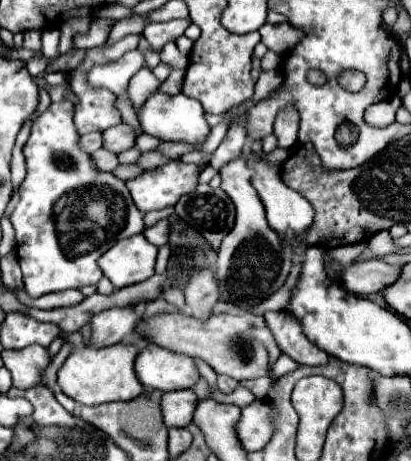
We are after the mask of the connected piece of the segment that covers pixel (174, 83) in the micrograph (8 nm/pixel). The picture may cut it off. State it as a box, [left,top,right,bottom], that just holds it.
[158,71,184,95]

